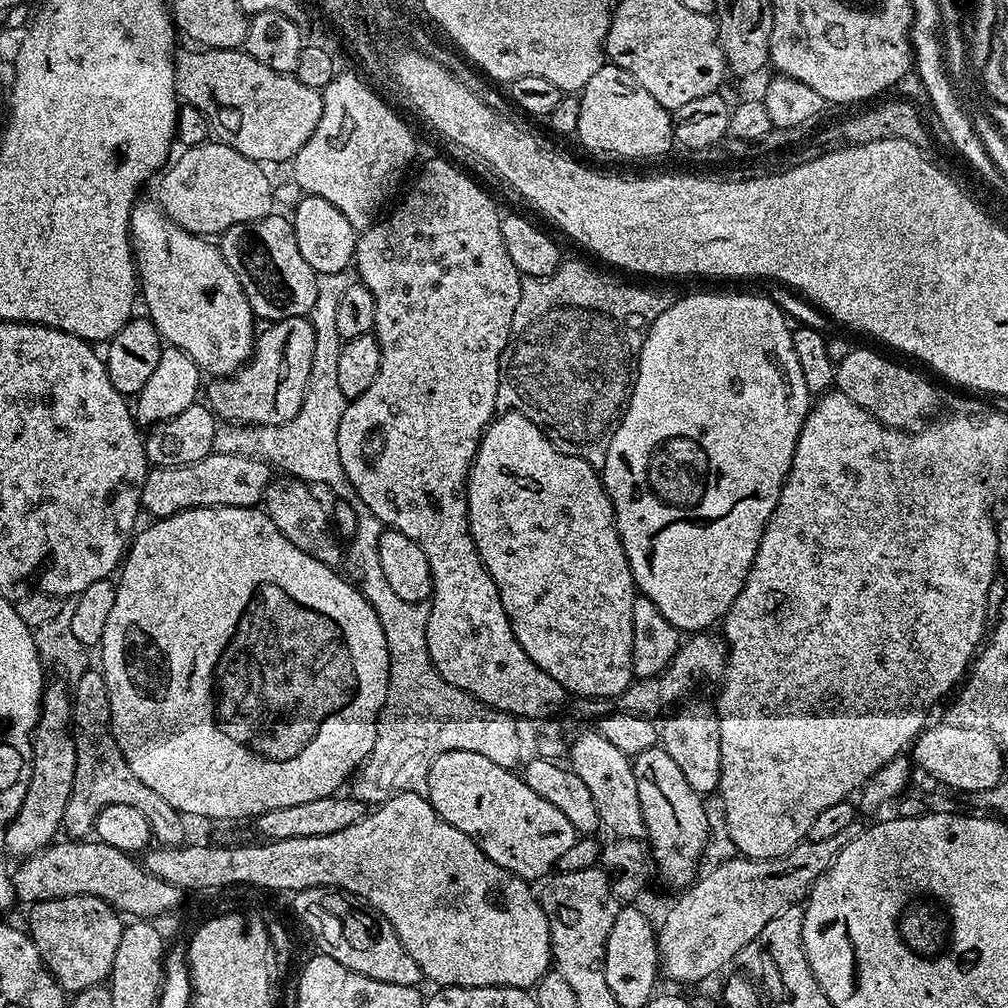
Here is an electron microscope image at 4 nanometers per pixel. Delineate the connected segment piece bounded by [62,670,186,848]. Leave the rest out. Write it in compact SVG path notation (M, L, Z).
M89 670L82 674L82 678L74 681L70 688L72 697L72 737L74 738L74 750L76 751L76 765L74 766L74 786L70 794L70 802L66 802L66 814L64 815L63 831L69 832L72 838L88 838L93 835L96 819L106 806L121 804L122 806L134 806L150 822L155 843L170 848L182 848L186 843L184 837L185 817L166 798L160 797L155 790L150 790L134 770L130 770L130 762L118 750L118 742L112 737L112 723L110 722L110 698L106 694L106 678L98 670Z

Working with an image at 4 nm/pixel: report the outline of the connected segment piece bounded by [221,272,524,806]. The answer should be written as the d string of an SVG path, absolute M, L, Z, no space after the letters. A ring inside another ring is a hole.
M344 272L316 275L314 305L308 315L315 332L314 355L306 394L298 414L286 424L266 425L266 432L262 432L262 425L252 425L252 432L244 432L244 436L240 440L236 438L234 442L232 434L237 425L226 422L221 427L226 434L224 453L260 459L266 452L265 463L309 485L326 486L334 494L333 497L348 503L356 515L355 532L349 539L349 548L348 545L346 548L346 562L348 560L352 566L357 585L370 602L374 614L378 614L382 634L386 634L386 650L392 648L392 653L388 655L388 689L384 708L376 721L374 750L355 773L350 792L365 806L379 806L400 792L423 789L428 782L430 766L438 754L446 754L450 750L470 750L490 758L490 762L498 762L498 766L515 769L521 763L524 744L520 741L521 725L517 717L486 705L480 708L483 704L480 700L472 704L475 698L464 700L460 690L452 692L452 686L444 688L444 679L432 665L426 646L429 605L400 604L398 594L387 585L378 559L378 538L384 525L358 497L338 458L338 426L341 425L346 401L338 387L338 357L342 341L335 325L335 310L349 282L349 275Z

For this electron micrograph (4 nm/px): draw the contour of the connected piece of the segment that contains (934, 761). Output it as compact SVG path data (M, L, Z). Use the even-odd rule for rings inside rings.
M947 722L934 724L925 727L910 745L911 763L919 771L921 768L930 779L937 780L956 792L976 792L975 794L983 794L1005 779L1005 749L999 740L982 730L970 730L966 726Z

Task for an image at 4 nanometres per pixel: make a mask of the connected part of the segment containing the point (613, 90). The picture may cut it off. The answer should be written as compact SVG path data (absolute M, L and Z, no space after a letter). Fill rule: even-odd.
M605 62L586 82L586 86L579 93L580 113L578 114L578 126L576 136L592 152L609 152L612 156L664 156L671 148L674 148L672 139L672 118L669 109L663 108L658 101L650 98L646 90L626 70L619 68L617 64Z

